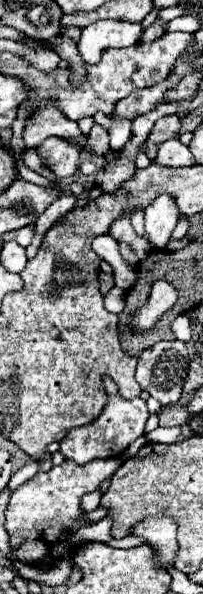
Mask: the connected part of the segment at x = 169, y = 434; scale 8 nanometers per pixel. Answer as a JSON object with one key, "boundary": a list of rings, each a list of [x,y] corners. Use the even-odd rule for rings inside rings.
{"boundary":[[[182,426],[174,427],[158,427],[145,437],[147,442],[159,442],[159,443],[173,443],[177,441],[182,433]]]}

